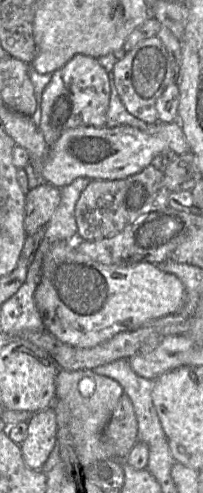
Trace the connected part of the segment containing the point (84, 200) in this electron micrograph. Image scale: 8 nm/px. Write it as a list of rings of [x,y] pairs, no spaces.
[[[150,164],[142,171],[123,179],[91,180],[75,206],[78,235],[86,241],[110,238],[142,215],[169,206],[170,192],[163,183],[163,177],[163,172]]]

